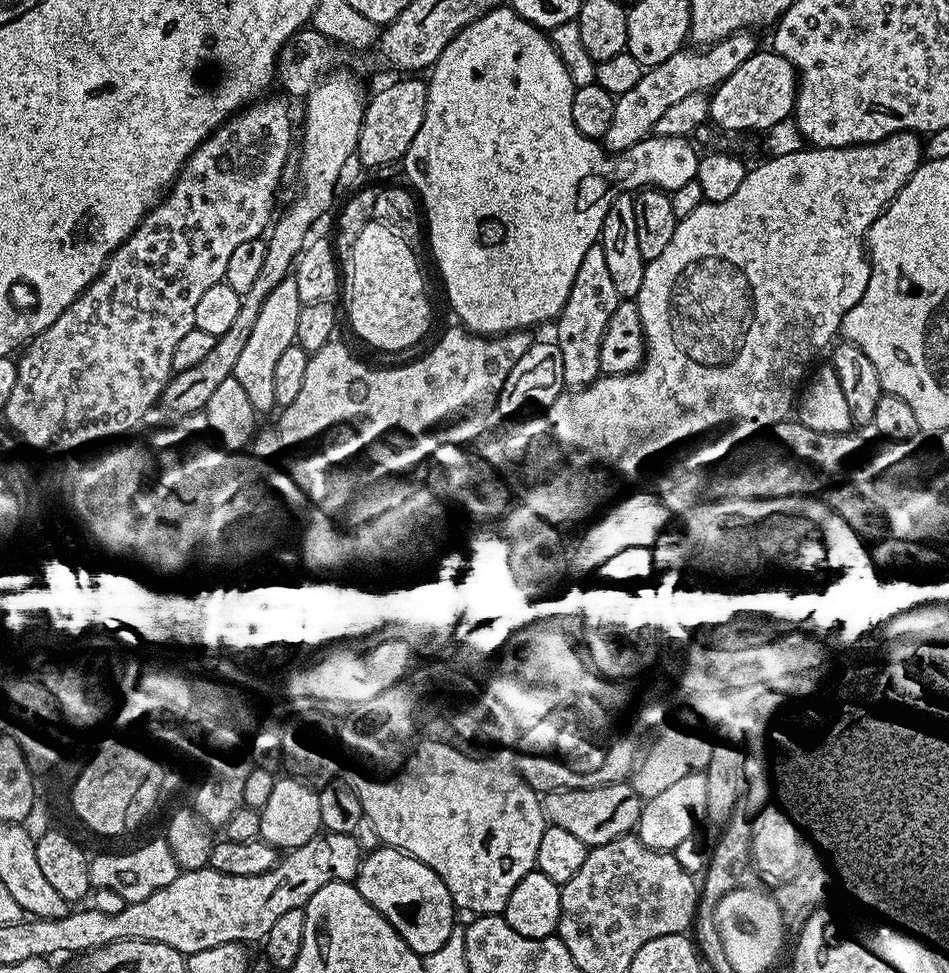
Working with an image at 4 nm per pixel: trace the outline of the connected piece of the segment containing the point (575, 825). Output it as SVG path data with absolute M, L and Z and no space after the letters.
M631 783L607 784L597 788L563 788L542 796L544 819L548 824L562 826L589 848L597 848L614 838L629 835L639 822L642 801Z

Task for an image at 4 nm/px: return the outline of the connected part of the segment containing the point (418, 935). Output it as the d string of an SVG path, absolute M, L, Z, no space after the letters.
M376 846L372 853L365 855L360 863L360 872L355 878L356 889L394 926L397 934L414 950L420 957L434 954L446 938L450 938L454 927L452 919L458 916L458 909L450 898L450 890L418 858L410 854L400 852L396 848Z

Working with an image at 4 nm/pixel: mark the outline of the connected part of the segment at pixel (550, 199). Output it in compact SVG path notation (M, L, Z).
M510 6L492 8L484 16L479 16L470 26L466 26L442 50L442 54L430 69L427 77L428 94L426 96L426 114L422 118L422 130L414 134L410 150L406 150L402 167L408 175L407 183L414 189L426 217L426 240L432 247L432 256L440 267L440 276L444 279L444 292L448 295L448 304L456 311L461 325L481 336L498 336L505 332L535 329L535 324L555 321L566 298L570 298L570 286L574 286L574 277L586 250L598 243L602 222L606 210L610 210L609 200L594 200L592 192L600 192L600 176L608 174L608 155L603 143L591 140L574 126L572 103L576 93L566 66L551 39L541 29L535 28L528 20L523 20Z

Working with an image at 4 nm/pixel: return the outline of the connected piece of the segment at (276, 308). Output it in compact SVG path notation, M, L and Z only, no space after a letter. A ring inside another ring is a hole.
M295 278L280 281L263 302L258 318L255 319L254 330L251 331L250 338L247 339L246 346L238 357L237 365L233 368L232 375L236 376L246 390L247 397L253 402L257 413L264 414L271 408L277 407L274 396L274 369L282 350L296 343L298 314L301 307L302 302L298 298L298 282Z

